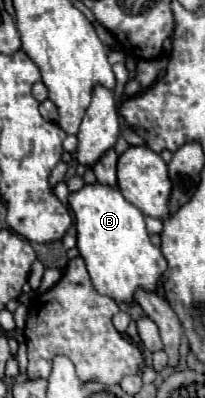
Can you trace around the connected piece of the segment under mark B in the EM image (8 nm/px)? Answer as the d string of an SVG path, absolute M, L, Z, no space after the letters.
M104 184L84 186L82 190L72 192L68 202L76 214L78 250L86 262L94 288L100 294L126 304L134 304L136 290L154 292L166 270L166 260L160 248L150 242L144 214L126 202L120 190Z

